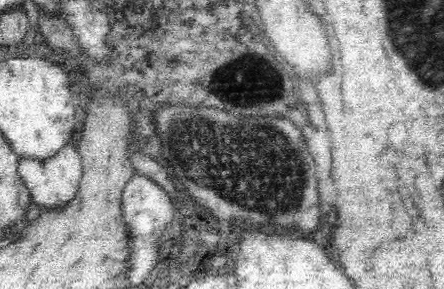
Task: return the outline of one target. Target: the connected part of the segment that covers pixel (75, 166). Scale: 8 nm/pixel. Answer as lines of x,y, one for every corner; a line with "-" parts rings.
69,142
53,156
37,160
29,156
20,156
18,174
29,190
30,199
41,209
57,208
73,200
82,178
82,160
75,144

